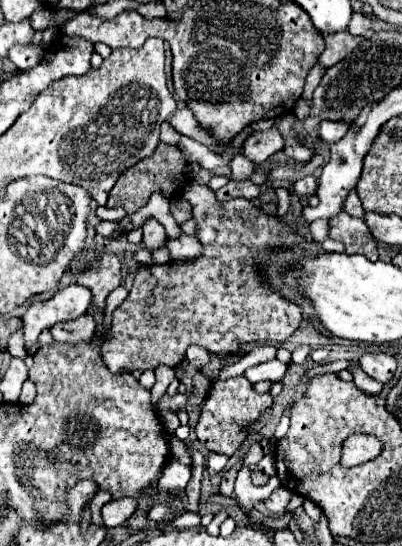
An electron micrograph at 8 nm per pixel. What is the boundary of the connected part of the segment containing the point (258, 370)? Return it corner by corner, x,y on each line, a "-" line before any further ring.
272,360
272,362
264,362
264,364
258,364
258,366
252,366
244,372
244,376
256,384
260,380
272,380
272,382
278,382
282,380
286,374
286,364
282,364
280,360

